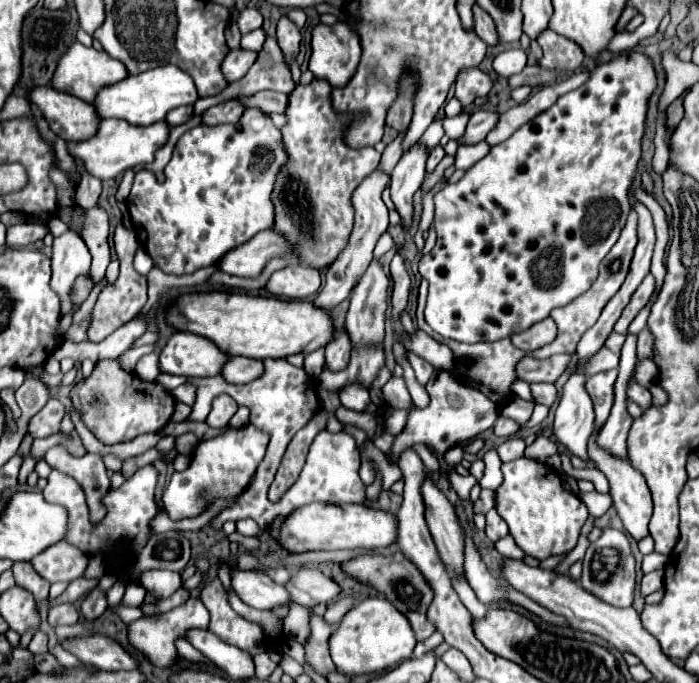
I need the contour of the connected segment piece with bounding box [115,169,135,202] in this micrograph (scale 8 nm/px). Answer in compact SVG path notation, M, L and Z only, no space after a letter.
M132 169L127 170L123 174L122 180L118 186L118 190L115 195L117 201L126 202L134 181L134 176L135 173Z

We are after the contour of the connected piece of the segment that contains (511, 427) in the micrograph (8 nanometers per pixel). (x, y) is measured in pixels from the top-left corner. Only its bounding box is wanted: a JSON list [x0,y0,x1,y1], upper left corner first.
[495,418,519,438]

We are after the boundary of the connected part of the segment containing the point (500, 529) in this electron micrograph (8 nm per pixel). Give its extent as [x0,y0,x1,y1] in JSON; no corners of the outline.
[485,508,509,542]

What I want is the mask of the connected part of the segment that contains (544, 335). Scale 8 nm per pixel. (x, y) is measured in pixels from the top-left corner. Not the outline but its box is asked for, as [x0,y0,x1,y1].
[511,318,557,352]

